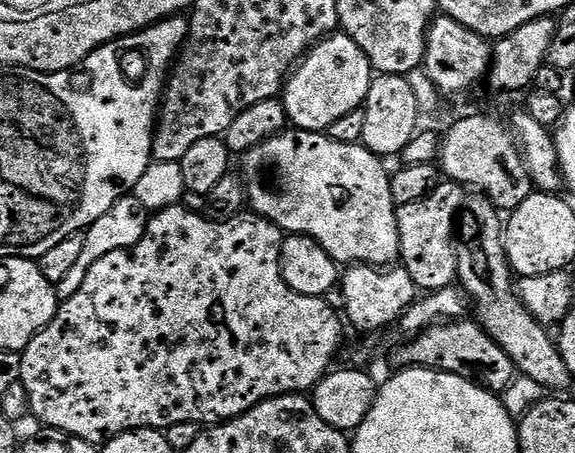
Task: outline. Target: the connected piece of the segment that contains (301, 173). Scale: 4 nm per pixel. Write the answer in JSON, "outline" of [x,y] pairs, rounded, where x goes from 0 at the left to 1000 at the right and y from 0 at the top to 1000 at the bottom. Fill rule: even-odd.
{"outline":[[[497,283],[489,289],[487,296],[478,298],[475,305],[466,305],[457,318],[450,318],[443,327],[437,327],[430,333],[430,338],[417,342],[416,358],[419,358],[419,369],[416,369],[416,382],[423,395],[423,408],[430,422],[430,455],[438,470],[449,472],[450,477],[457,477],[464,486],[471,486],[478,492],[490,512],[497,519],[506,517],[525,517],[527,521],[534,521],[541,530],[548,530],[557,539],[560,547],[565,550],[569,558],[574,561],[588,583],[626,583],[631,587],[661,587],[664,592],[675,592],[696,572],[697,558],[694,556],[694,503],[690,501],[690,455],[683,444],[683,435],[680,433],[680,406],[677,404],[680,384],[678,377],[673,373],[670,377],[671,360],[664,355],[664,351],[657,349],[656,342],[647,340],[637,322],[630,322],[626,318],[590,318],[590,309],[576,309],[572,305],[570,294],[565,291],[553,291],[550,287],[520,287],[515,283]]]}

